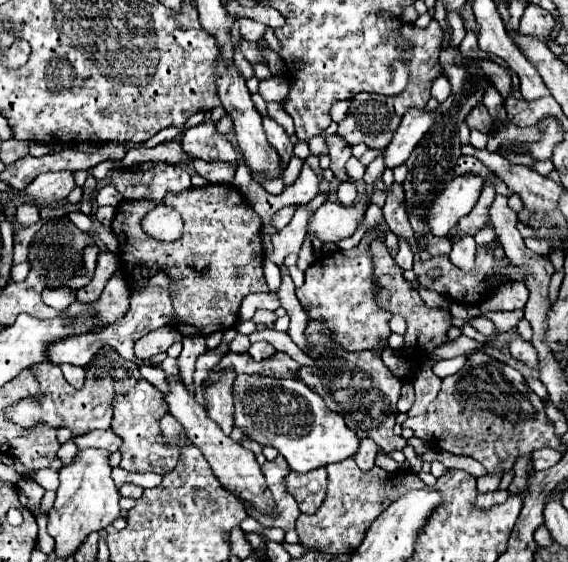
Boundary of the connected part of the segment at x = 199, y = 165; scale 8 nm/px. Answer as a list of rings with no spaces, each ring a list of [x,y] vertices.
[[[196,159],[194,161],[190,160],[186,162],[187,165],[194,168],[200,176],[204,176],[208,182],[212,184],[220,184],[220,182],[232,182],[234,178],[234,172],[230,166],[226,166],[224,162],[220,164],[212,164],[212,162],[204,162],[204,160]]]

